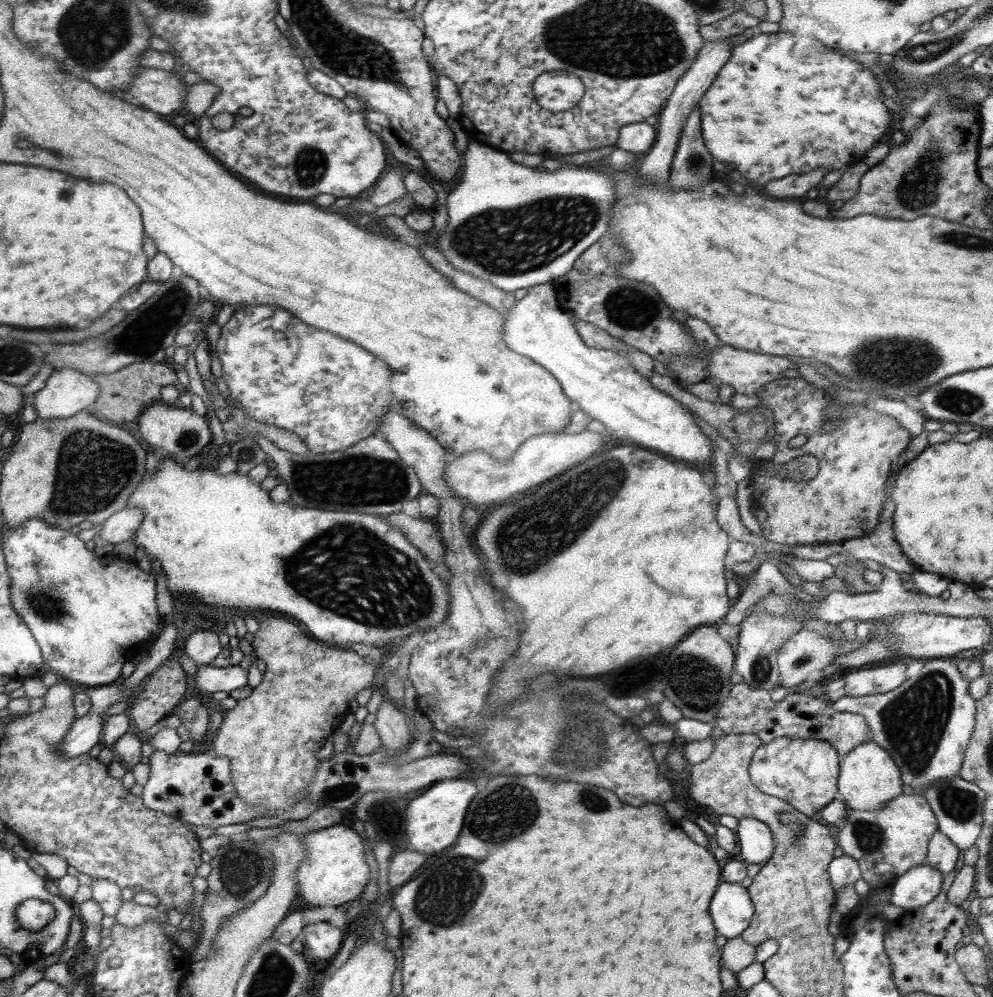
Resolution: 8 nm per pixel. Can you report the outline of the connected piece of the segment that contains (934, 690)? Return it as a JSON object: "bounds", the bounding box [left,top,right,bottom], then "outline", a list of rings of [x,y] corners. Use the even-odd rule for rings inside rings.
{"bounds":[831,658,977,794],"outline":[[[944,658],[925,662],[918,676],[906,679],[898,688],[884,694],[868,696],[846,696],[831,703],[834,710],[861,714],[871,730],[871,740],[884,748],[900,769],[903,784],[908,784],[916,794],[943,778],[952,778],[959,774],[965,750],[975,727],[977,701],[968,691],[969,682],[962,677],[956,662]]]}

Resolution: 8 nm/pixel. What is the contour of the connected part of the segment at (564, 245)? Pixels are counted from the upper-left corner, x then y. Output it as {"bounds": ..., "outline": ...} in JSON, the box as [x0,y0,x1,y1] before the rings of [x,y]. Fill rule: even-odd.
{"bounds":[436,141,617,293],"outline":[[[469,141],[463,158],[464,171],[447,194],[449,221],[436,242],[437,249],[454,268],[514,293],[564,276],[572,270],[576,259],[607,233],[617,192],[613,180],[604,171],[566,163],[560,170],[540,172],[536,167],[511,161],[507,152],[476,141]]]}

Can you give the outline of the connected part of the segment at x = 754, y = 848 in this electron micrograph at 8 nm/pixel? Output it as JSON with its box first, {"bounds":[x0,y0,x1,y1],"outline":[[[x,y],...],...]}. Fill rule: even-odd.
{"bounds":[738,818,774,865],"outline":[[[754,818],[738,819],[738,844],[741,854],[747,864],[764,865],[774,853],[774,838],[770,827]]]}

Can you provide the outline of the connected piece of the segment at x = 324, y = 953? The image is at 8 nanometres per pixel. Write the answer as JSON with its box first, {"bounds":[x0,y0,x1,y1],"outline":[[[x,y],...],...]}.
{"bounds":[301,922,344,960],"outline":[[[326,922],[304,925],[301,938],[310,951],[310,958],[320,960],[332,959],[344,946],[340,929]]]}

